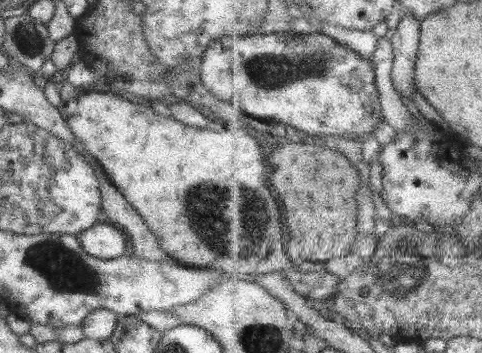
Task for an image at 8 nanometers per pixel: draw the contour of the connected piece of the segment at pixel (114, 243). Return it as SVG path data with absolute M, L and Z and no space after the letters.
M100 222L77 235L81 248L100 259L114 259L129 251L127 235L110 223Z

